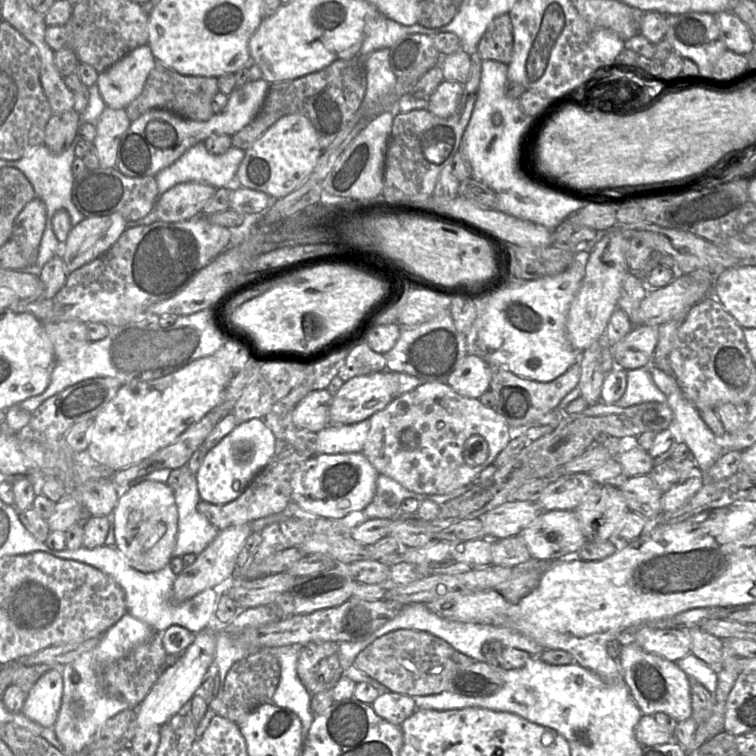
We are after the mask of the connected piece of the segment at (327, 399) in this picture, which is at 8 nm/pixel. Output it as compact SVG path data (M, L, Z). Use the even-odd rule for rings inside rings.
M315 390L304 397L293 411L294 424L318 433L329 424L329 409L333 395L327 390Z

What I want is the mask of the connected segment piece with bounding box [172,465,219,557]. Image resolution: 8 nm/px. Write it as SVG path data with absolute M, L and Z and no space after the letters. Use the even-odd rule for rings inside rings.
M182 466L180 484L174 490L178 510L178 532L173 557L192 553L199 555L218 535L219 530L197 511L201 500L194 475L188 467Z

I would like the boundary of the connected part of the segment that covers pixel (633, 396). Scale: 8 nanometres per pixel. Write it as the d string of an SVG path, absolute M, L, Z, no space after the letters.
M648 367L627 371L627 388L616 406L627 408L644 402L667 402L668 396L654 384Z

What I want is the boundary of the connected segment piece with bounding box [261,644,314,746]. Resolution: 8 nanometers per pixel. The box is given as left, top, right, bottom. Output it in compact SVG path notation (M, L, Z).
M293 644L261 649L267 649L277 659L280 666L280 679L271 703L286 708L299 717L302 724L301 736L304 746L314 716L310 709L311 695L297 674L297 661L302 646Z

